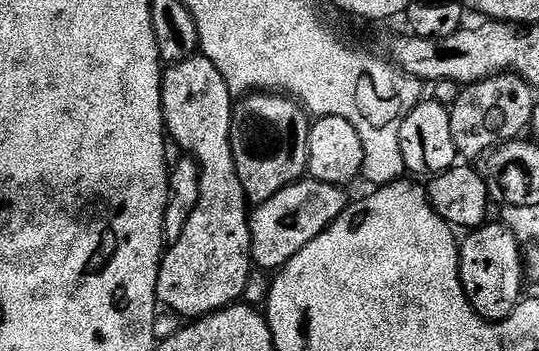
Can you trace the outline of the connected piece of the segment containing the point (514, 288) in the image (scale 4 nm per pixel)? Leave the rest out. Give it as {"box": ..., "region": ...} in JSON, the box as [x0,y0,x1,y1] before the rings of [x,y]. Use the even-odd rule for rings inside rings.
{"box":[460,222,523,320],"region":[[[486,222],[460,241],[461,285],[471,306],[485,320],[506,320],[523,299],[523,245],[501,222]]]}

